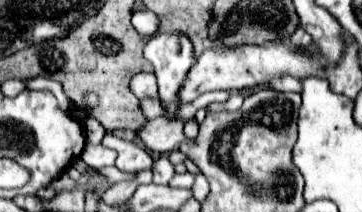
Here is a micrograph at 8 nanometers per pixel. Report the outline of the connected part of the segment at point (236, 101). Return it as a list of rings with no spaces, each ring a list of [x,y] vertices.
[[[230,92],[230,98],[226,102],[220,104],[212,104],[208,106],[208,110],[216,110],[216,112],[236,112],[242,106],[242,94],[240,92]]]

